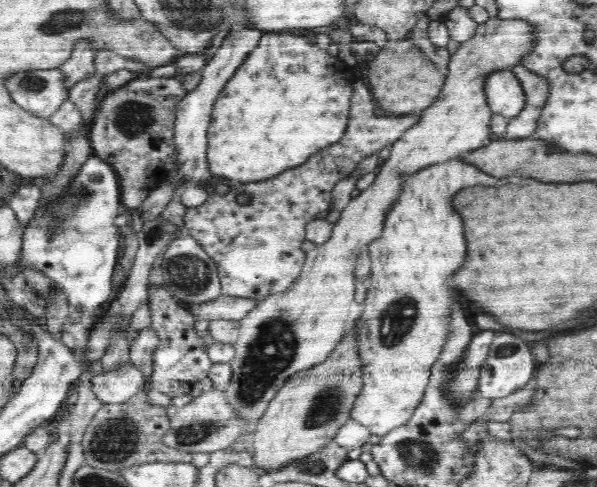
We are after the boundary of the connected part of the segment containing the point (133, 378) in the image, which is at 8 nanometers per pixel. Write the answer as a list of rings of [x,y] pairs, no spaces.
[[[131,362],[116,370],[99,371],[91,380],[92,391],[102,404],[128,402],[145,384],[144,374]]]

